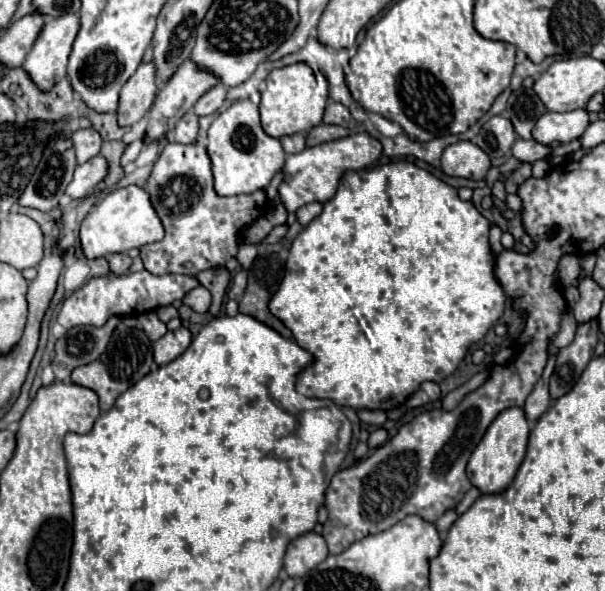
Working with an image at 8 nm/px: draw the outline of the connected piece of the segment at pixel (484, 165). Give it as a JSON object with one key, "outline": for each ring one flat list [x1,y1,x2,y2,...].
{"outline":[[459,141,455,145,449,145,441,155,441,169,445,175,479,181,491,169,491,161,487,153,483,153,471,141]]}

